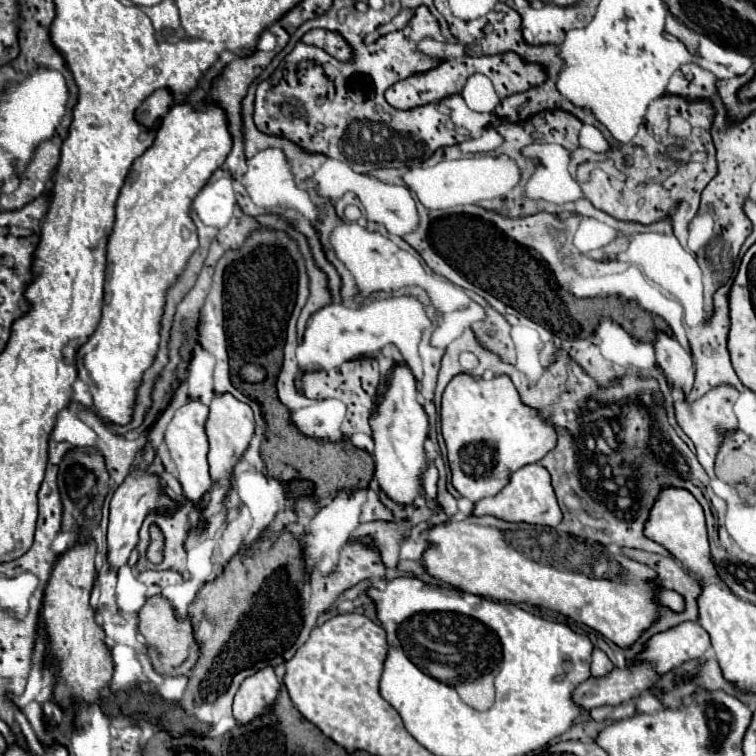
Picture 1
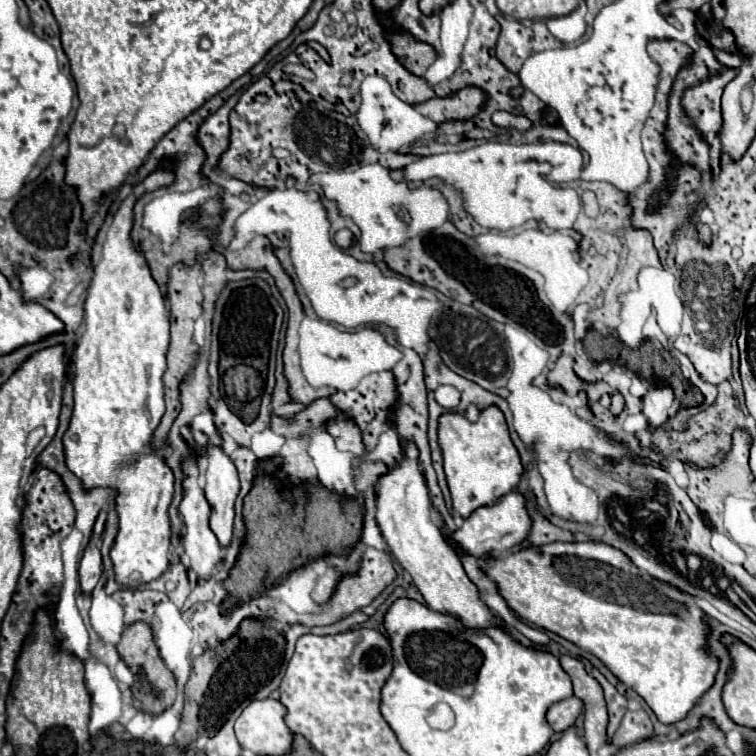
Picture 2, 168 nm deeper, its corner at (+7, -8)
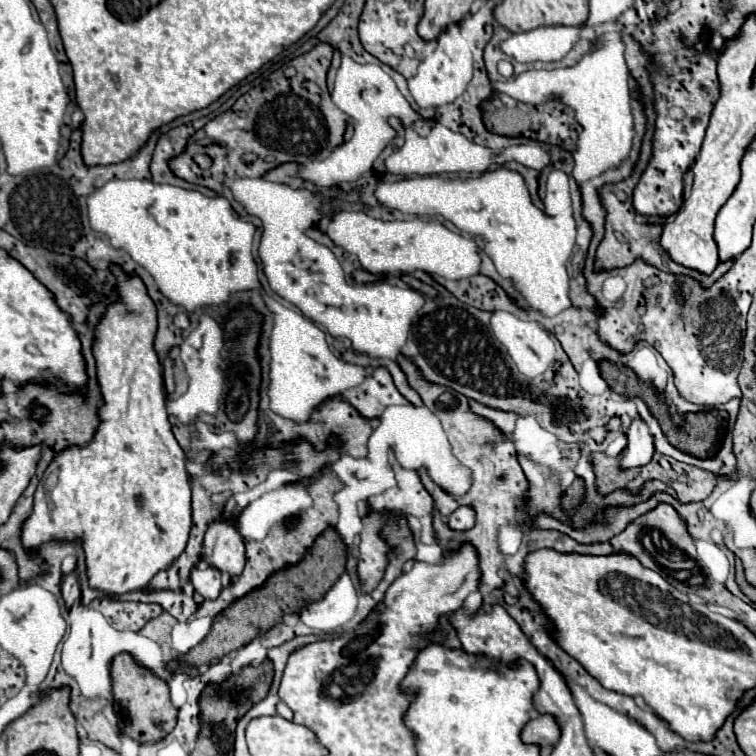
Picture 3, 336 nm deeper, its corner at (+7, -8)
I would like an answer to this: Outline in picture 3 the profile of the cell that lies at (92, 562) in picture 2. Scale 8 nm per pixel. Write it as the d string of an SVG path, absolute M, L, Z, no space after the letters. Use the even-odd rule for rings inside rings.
M71 572L69 576L65 576L63 584L61 584L61 592L63 592L63 600L67 606L71 606L75 600L79 600L81 596L81 586L77 580L77 572Z

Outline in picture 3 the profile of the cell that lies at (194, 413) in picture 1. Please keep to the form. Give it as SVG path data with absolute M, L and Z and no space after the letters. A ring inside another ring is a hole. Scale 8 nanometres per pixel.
M203 558L191 570L191 582L201 598L211 598L211 600L217 598L219 590L223 588L221 572L215 572L215 568L207 568L207 562Z

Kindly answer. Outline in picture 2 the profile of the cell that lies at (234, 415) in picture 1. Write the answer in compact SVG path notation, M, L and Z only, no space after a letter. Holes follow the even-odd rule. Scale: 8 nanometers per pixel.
M215 444L209 446L209 468L207 468L205 498L211 506L209 528L215 532L219 544L227 548L233 536L235 520L235 500L239 494L237 468Z

